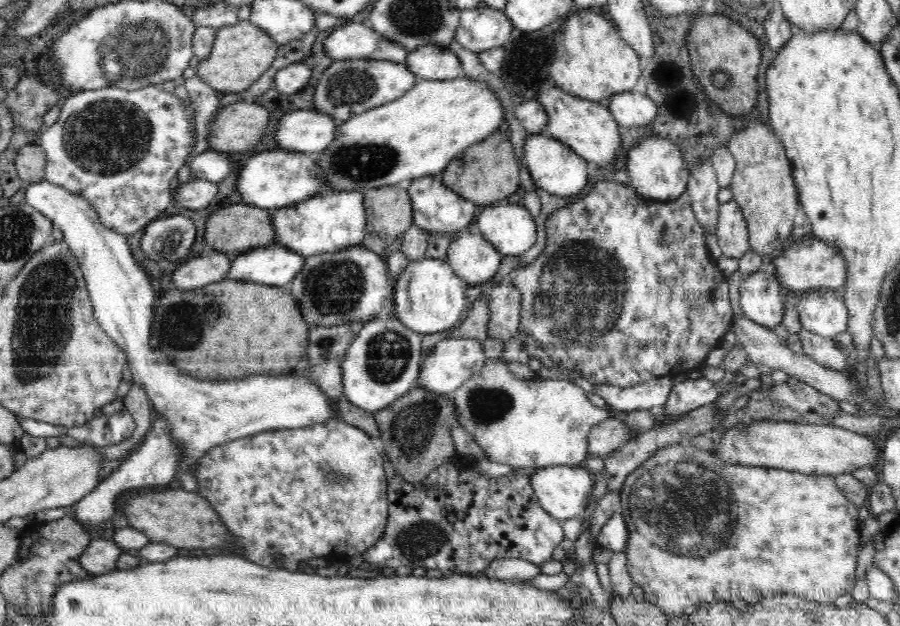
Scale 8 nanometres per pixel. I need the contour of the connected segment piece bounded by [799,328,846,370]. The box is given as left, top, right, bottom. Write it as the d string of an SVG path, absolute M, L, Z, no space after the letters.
M802 328L799 332L803 353L810 356L818 364L828 366L832 370L844 370L846 368L846 356L838 348L833 338L820 336Z

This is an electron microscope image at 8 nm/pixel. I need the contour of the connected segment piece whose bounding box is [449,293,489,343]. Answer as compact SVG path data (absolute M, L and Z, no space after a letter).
M488 293L480 295L471 307L471 311L465 314L458 328L454 328L449 334L452 338L476 338L483 343L487 338L487 324L489 319Z

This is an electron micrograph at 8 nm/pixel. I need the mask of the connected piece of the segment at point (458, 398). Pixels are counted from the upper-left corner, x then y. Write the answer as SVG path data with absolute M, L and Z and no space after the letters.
M502 359L497 360L488 360L478 374L474 374L473 377L470 377L468 381L464 382L462 386L459 386L453 393L450 393L450 398L453 399L455 406L457 407L458 426L464 428L468 434L472 435L472 438L476 441L476 444L482 448L482 452L485 454L485 460L490 462L499 462L500 464L508 464L508 466L513 466L513 468L534 468L541 469L544 467L549 467L552 465L564 465L571 467L578 467L580 462L585 458L588 458L588 436L590 430L593 426L596 426L599 422L605 421L607 418L610 418L609 412L604 408L599 408L587 399L587 394L578 386L572 386L570 382L566 380L526 380L522 378L516 378L512 375L512 372L509 370L509 367Z

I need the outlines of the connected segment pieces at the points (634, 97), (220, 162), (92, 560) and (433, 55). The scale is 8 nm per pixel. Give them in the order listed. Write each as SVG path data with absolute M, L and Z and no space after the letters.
M633 91L612 95L608 108L616 123L626 128L648 126L658 115L656 104L649 96L642 96Z
M206 150L194 157L190 164L196 178L212 181L215 183L226 180L226 176L232 172L234 162L230 156L214 150Z
M92 539L86 550L80 554L80 567L94 575L114 572L117 570L116 560L123 553L113 540Z
M427 43L409 51L404 63L419 79L448 81L464 76L458 56L437 43Z

